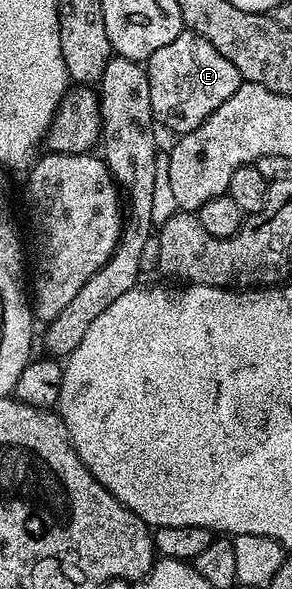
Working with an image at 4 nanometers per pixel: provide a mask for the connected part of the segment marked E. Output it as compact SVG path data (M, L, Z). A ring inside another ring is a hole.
M184 29L146 62L153 115L176 135L195 130L221 103L230 99L242 84L239 71L202 36Z

